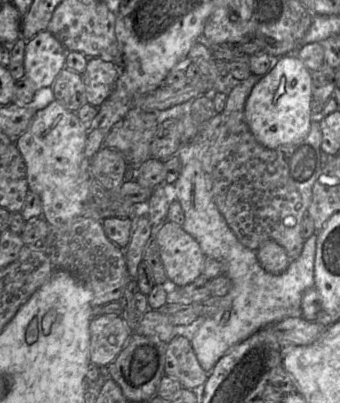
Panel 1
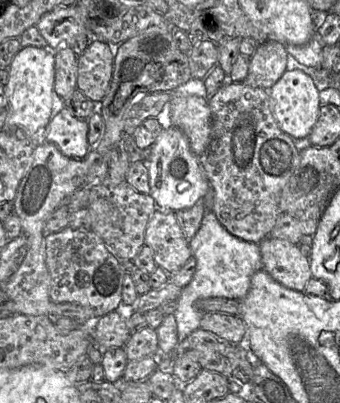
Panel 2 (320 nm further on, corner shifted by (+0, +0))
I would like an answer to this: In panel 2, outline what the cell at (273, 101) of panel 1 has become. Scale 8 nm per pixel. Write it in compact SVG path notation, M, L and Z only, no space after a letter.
M302 70L284 72L283 76L269 89L271 112L281 130L293 139L308 138L320 112L319 90L314 80Z

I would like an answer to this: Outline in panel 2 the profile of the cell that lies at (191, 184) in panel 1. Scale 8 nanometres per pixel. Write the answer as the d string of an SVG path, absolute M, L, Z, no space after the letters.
M205 211L201 226L195 236L189 241L192 256L196 259L196 271L188 285L182 288L177 299L177 308L174 316L177 323L178 343L188 337L193 331L200 328L204 313L196 309L196 302L205 298L227 298L242 300L249 292L253 275L262 269L262 260L259 244L241 240L230 234L218 221L212 211Z

